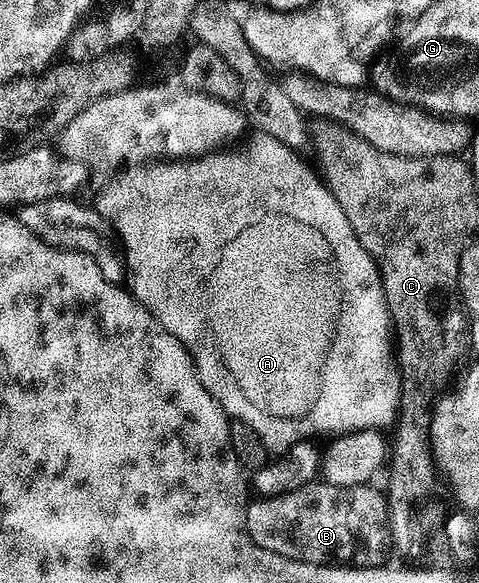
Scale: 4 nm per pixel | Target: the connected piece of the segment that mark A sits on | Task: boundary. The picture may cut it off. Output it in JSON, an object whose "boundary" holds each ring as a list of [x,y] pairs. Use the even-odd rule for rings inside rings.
{"boundary":[[[259,131],[253,132],[253,137],[241,147],[240,153],[222,153],[224,151],[211,151],[201,156],[191,156],[187,159],[164,159],[159,163],[148,163],[143,167],[130,167],[110,189],[106,190],[100,198],[94,202],[94,208],[109,225],[112,226],[112,232],[118,238],[119,244],[122,246],[122,256],[126,262],[126,271],[132,277],[132,285],[130,284],[130,292],[136,300],[141,301],[144,306],[154,315],[154,319],[158,319],[158,323],[166,331],[170,331],[170,335],[174,335],[174,339],[178,339],[178,343],[182,343],[182,347],[192,357],[192,362],[196,364],[198,375],[202,379],[202,387],[206,387],[206,391],[210,391],[210,395],[214,395],[214,399],[223,407],[225,413],[228,414],[232,421],[241,421],[250,427],[254,427],[254,431],[258,431],[258,435],[266,443],[266,447],[273,454],[280,455],[285,451],[291,450],[293,445],[299,441],[311,442],[312,437],[324,437],[329,435],[339,435],[341,433],[357,433],[364,429],[375,429],[384,431],[384,428],[391,426],[397,420],[400,412],[400,370],[397,366],[394,356],[394,326],[392,324],[392,316],[388,313],[388,304],[384,298],[384,289],[380,286],[380,272],[376,266],[376,258],[368,254],[362,247],[362,243],[354,235],[354,231],[350,227],[350,219],[346,219],[346,215],[342,211],[342,207],[338,207],[338,203],[334,199],[334,195],[324,184],[319,172],[315,168],[312,169],[303,161],[301,154],[295,149],[287,146],[286,143],[279,142],[272,135]]]}

